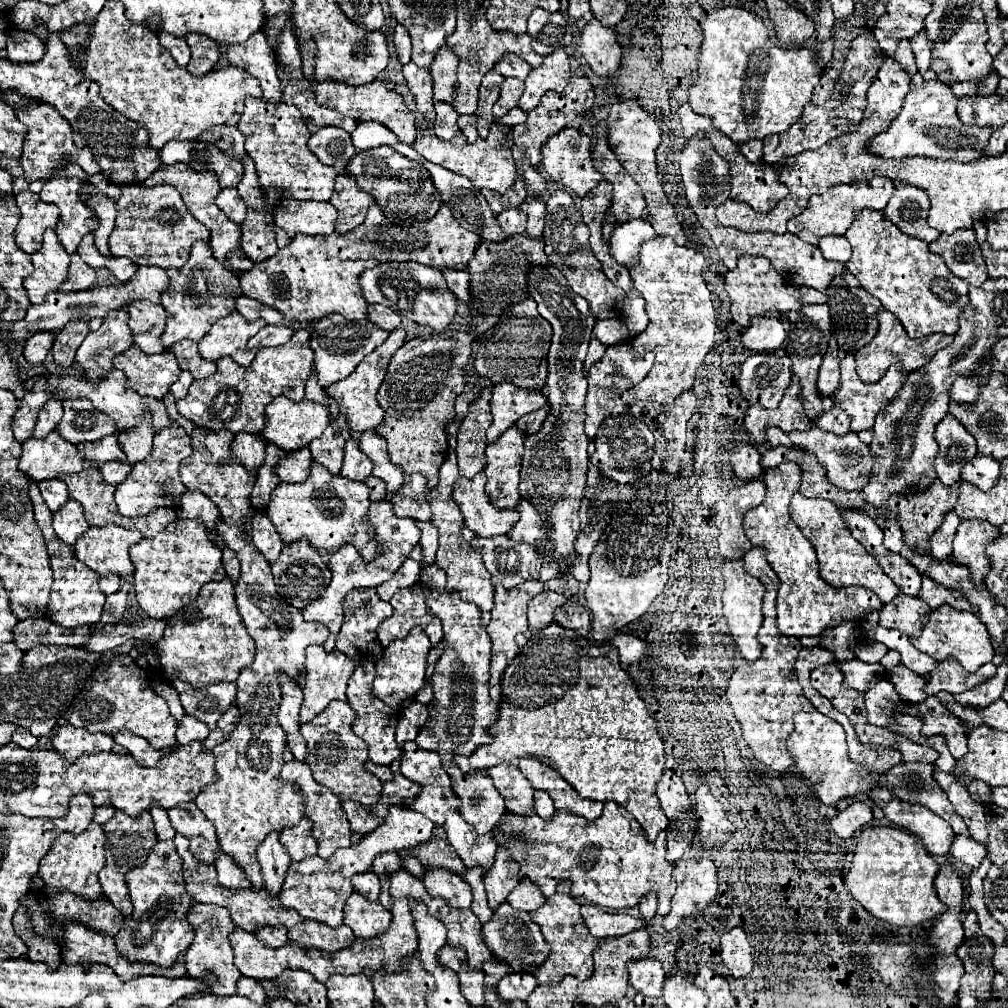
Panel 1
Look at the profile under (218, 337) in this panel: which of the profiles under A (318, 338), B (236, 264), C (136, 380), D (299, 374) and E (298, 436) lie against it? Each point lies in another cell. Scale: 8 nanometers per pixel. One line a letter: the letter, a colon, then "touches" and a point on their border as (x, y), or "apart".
A: apart
B: apart
C: apart
D: touches (240, 363)
E: apart

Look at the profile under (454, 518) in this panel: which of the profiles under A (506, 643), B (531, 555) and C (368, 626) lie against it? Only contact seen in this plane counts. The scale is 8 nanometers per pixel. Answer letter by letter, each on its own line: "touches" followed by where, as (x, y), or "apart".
A: touches (493, 598)
B: touches (483, 564)
C: apart

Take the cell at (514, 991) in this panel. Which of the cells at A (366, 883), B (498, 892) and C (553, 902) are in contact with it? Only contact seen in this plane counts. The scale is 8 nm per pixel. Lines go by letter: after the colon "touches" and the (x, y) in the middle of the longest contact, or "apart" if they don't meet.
A: apart
B: apart
C: touches (532, 975)

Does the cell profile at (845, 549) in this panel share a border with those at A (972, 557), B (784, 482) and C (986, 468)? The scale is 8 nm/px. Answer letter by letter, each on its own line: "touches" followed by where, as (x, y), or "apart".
A: apart
B: touches (806, 538)
C: apart

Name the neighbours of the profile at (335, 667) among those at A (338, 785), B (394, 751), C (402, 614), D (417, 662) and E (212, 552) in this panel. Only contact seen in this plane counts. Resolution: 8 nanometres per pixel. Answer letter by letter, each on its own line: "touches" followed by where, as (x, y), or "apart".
A: touches (324, 709)
B: touches (349, 680)
C: apart
D: apart
E: apart

